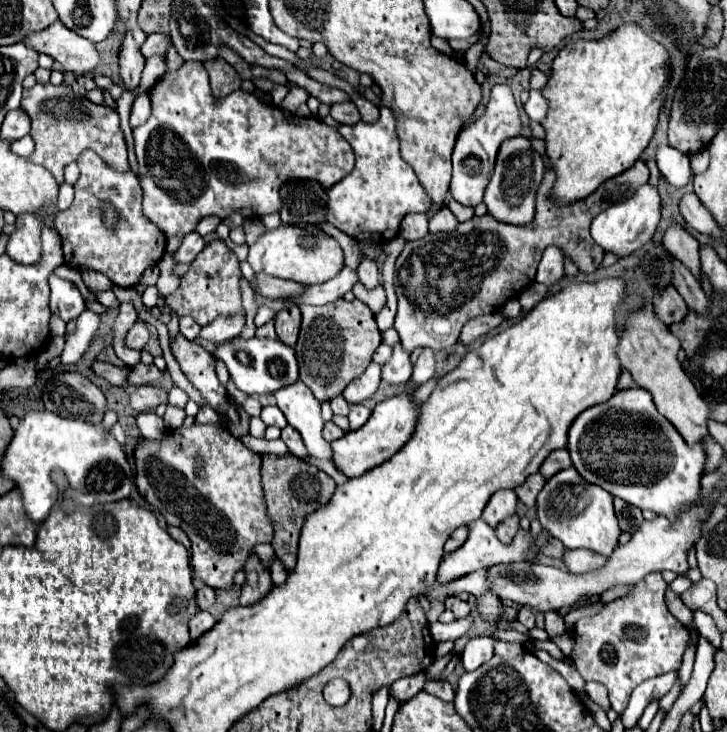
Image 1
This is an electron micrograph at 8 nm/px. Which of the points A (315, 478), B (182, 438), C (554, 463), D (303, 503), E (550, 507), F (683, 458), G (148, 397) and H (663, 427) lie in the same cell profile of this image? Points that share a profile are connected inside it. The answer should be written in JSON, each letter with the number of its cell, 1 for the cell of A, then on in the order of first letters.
{"A":1,"B":2,"C":3,"D":1,"E":4,"F":5,"G":6,"H":5}

